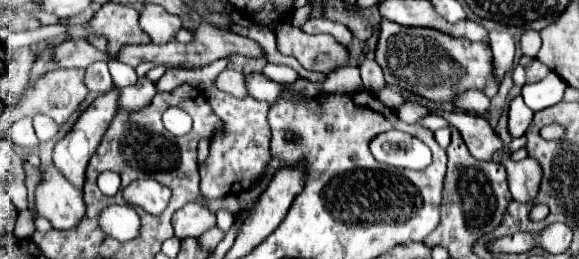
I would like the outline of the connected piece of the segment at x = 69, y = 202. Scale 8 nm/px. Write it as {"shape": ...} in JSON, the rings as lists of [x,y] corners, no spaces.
{"shape":[[[48,166],[42,176],[42,182],[36,188],[36,210],[42,218],[48,218],[56,230],[70,230],[78,226],[84,218],[86,206],[82,200],[82,192],[74,188],[54,166]]]}

